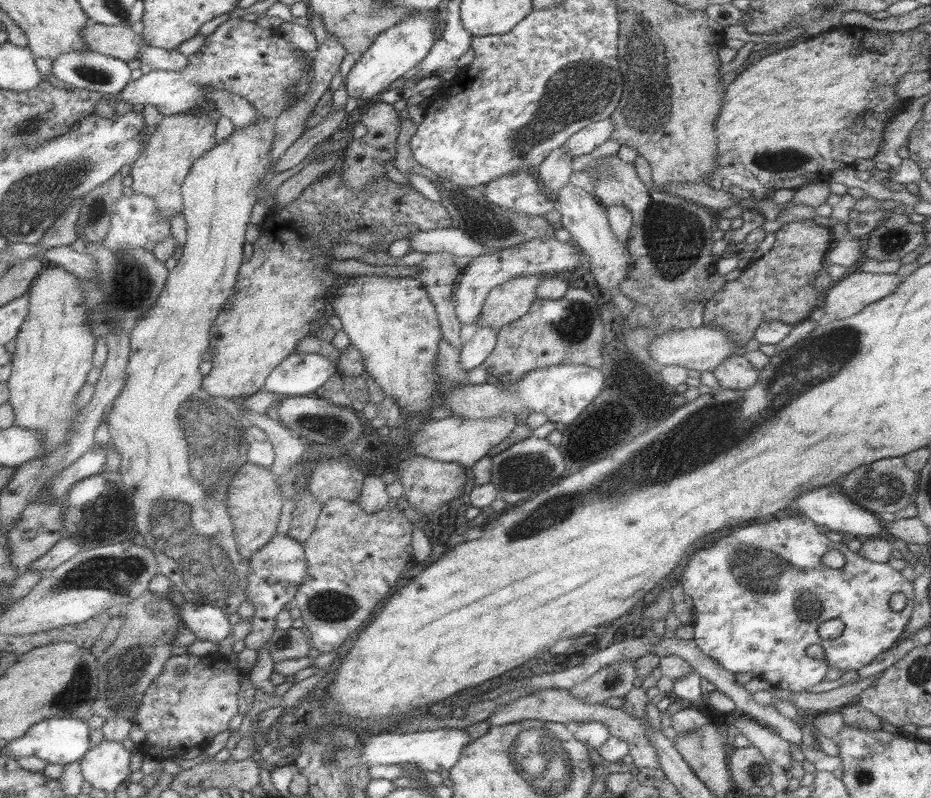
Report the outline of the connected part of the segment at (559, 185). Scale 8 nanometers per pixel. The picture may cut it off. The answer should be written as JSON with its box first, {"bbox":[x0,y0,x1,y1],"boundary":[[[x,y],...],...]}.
{"bbox":[537,146,573,196],"boundary":[[[561,146],[553,150],[537,168],[538,178],[542,181],[548,194],[556,196],[559,190],[562,190],[564,185],[569,182],[573,173],[572,159],[573,156]]]}

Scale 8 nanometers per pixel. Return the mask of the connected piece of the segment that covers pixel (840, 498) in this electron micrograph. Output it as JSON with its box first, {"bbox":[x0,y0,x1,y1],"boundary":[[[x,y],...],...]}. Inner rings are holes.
{"bbox":[794,486,887,539],"boundary":[[[822,486],[822,488],[806,490],[806,492],[802,492],[802,494],[794,500],[794,504],[796,504],[796,510],[802,512],[804,516],[811,518],[812,522],[820,526],[826,526],[826,528],[834,530],[834,532],[849,532],[860,539],[887,535],[883,528],[883,522],[877,514],[865,509],[863,506],[860,506],[860,504],[856,504],[853,500],[850,500],[848,496],[836,492],[832,486]]]}

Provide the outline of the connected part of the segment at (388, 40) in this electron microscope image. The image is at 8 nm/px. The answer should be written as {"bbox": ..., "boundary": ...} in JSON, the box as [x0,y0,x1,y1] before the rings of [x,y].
{"bbox":[346,10,437,100],"boundary":[[[434,10],[416,12],[397,22],[392,28],[381,32],[371,47],[356,60],[346,76],[347,94],[360,100],[368,100],[386,91],[395,80],[425,59],[433,42],[436,41],[433,24],[437,21],[434,20],[434,15]]]}

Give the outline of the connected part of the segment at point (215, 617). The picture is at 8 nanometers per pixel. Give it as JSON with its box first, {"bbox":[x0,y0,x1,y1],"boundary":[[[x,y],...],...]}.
{"bbox":[180,600,232,643],"boundary":[[[186,600],[180,607],[180,617],[182,625],[200,640],[220,643],[232,632],[228,615],[217,606]]]}

